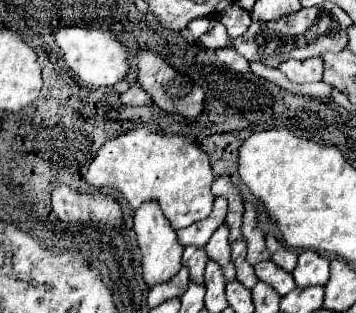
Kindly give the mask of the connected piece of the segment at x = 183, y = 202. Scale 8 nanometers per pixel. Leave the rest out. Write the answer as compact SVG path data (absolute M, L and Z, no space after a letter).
M137 127L105 141L87 171L87 183L93 189L115 187L133 209L143 201L157 199L175 229L201 221L211 213L215 199L211 195L213 179L205 151L179 135L159 135L147 127Z

